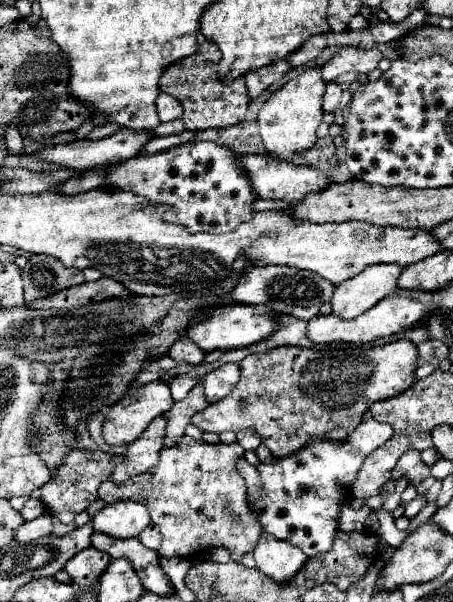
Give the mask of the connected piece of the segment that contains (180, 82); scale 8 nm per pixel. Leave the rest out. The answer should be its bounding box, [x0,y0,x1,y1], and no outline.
[159,32,249,130]

